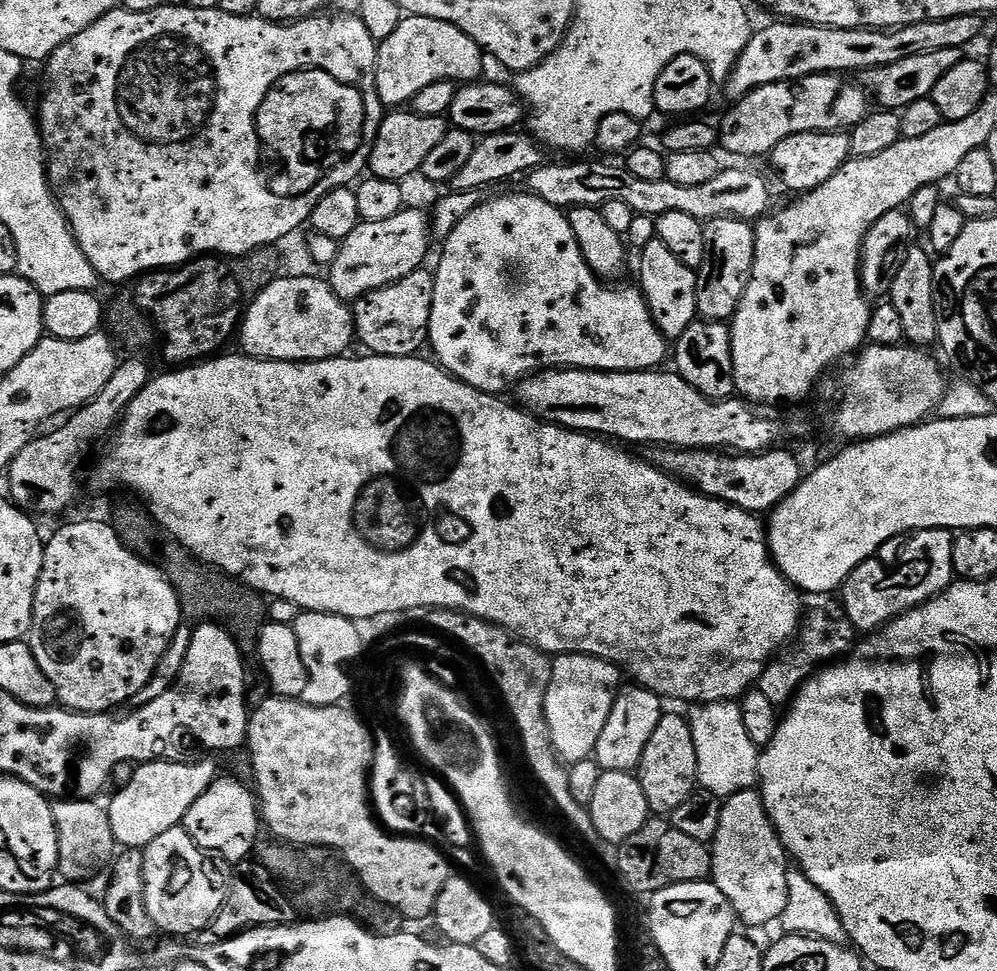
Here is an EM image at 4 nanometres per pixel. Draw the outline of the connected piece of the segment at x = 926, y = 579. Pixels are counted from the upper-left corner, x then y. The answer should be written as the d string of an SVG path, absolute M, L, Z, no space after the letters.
M926 528L909 535L888 565L879 564L879 559L876 558L859 564L842 585L843 615L855 626L857 633L871 634L895 620L897 616L901 616L903 612L917 608L945 592L954 580L953 539L951 531L943 528Z

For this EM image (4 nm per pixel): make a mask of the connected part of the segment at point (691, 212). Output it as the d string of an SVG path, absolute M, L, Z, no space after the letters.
M546 162L540 165L539 167L537 167L536 169L532 169L531 172L529 172L528 174L527 180L529 184L532 186L532 188L530 188L531 195L540 197L542 198L543 201L561 210L575 208L575 207L600 207L604 205L606 202L616 201L616 202L623 202L627 204L628 206L630 206L633 213L640 216L651 216L655 218L657 216L661 216L664 213L676 212L676 213L688 214L690 217L698 218L699 220L701 220L701 222L707 222L709 220L717 220L726 216L735 216L736 219L747 220L749 222L755 222L769 215L770 207L768 208L768 203L770 203L772 200L771 194L768 193L767 182L764 181L763 178L760 177L758 173L746 172L740 168L732 168L726 171L724 171L723 169L723 170L717 171L717 174L714 176L714 178L710 178L710 180L706 182L705 185L692 186L692 187L680 187L680 186L675 186L667 178L663 180L659 180L658 182L643 181L642 178L637 178L633 176L632 174L630 174L628 170L625 167L622 167L621 165L620 167L618 167L618 166L612 166L610 164L604 164L602 162L570 162L568 164L551 164L551 162Z

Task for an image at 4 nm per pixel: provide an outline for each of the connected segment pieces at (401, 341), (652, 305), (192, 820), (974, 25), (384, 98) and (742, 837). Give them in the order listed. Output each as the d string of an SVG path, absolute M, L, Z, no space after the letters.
M431 271L411 272L398 282L360 297L351 305L355 339L359 343L361 340L368 347L365 349L374 356L413 355L428 331L433 279Z
M652 239L639 249L640 281L638 287L644 294L644 301L656 329L665 338L681 336L690 325L697 323L696 314L696 272L674 258L661 240Z
M228 776L213 779L211 786L186 810L182 827L205 853L221 852L228 860L244 860L251 852L253 855L258 844L256 831L262 828L257 797L253 789L240 780L231 780Z
M955 16L901 28L823 28L817 24L776 22L780 24L772 24L761 32L760 29L753 31L723 85L724 92L729 101L735 102L747 92L774 82L801 80L803 76L821 74L859 74L867 68L890 66L890 62L902 62L902 58L934 50L964 50L979 34L980 22L980 16Z
M405 15L401 19L400 25L385 40L379 41L376 49L376 65L374 67L374 80L376 76L376 96L384 104L392 104L388 106L404 106L407 105L422 90L426 90L426 86L434 86L434 82L442 82L450 80L453 82L476 82L481 79L480 71L484 68L485 53L480 51L480 47L468 37L465 32L458 30L458 26L454 26L450 22L438 22L438 18L422 18L421 16Z
M759 791L735 792L723 801L716 837L710 845L711 883L728 900L741 925L760 928L781 919L786 910L790 860L764 813Z

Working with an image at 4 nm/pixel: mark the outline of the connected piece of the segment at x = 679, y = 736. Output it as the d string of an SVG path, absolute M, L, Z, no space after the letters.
M661 715L658 726L654 726L654 734L650 734L650 742L646 742L646 750L642 750L638 779L649 813L660 818L678 810L678 806L682 806L682 802L686 802L686 798L690 798L697 791L696 751L688 721L683 715Z

